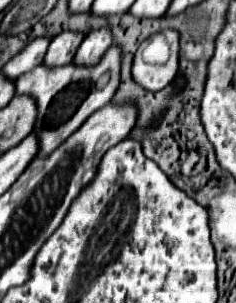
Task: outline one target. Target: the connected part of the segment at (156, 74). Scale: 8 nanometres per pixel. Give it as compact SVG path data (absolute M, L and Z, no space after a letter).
M166 31L166 43L170 47L170 57L162 65L144 63L142 51L134 55L132 61L132 79L144 87L146 91L160 91L164 89L178 73L178 33Z

